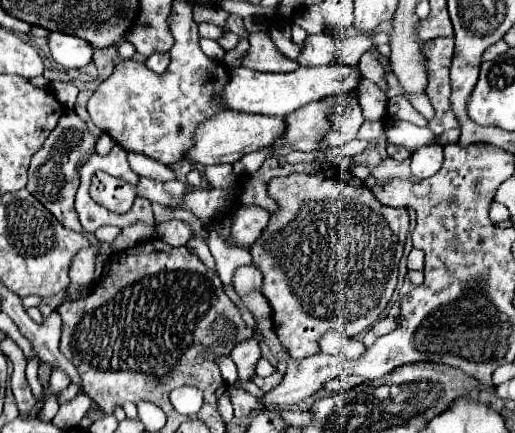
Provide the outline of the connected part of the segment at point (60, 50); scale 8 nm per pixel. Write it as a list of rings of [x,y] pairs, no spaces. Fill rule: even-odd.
[[[51,32],[49,50],[51,50],[51,56],[55,58],[55,62],[67,70],[71,70],[71,68],[81,70],[93,62],[93,48],[77,36]]]

